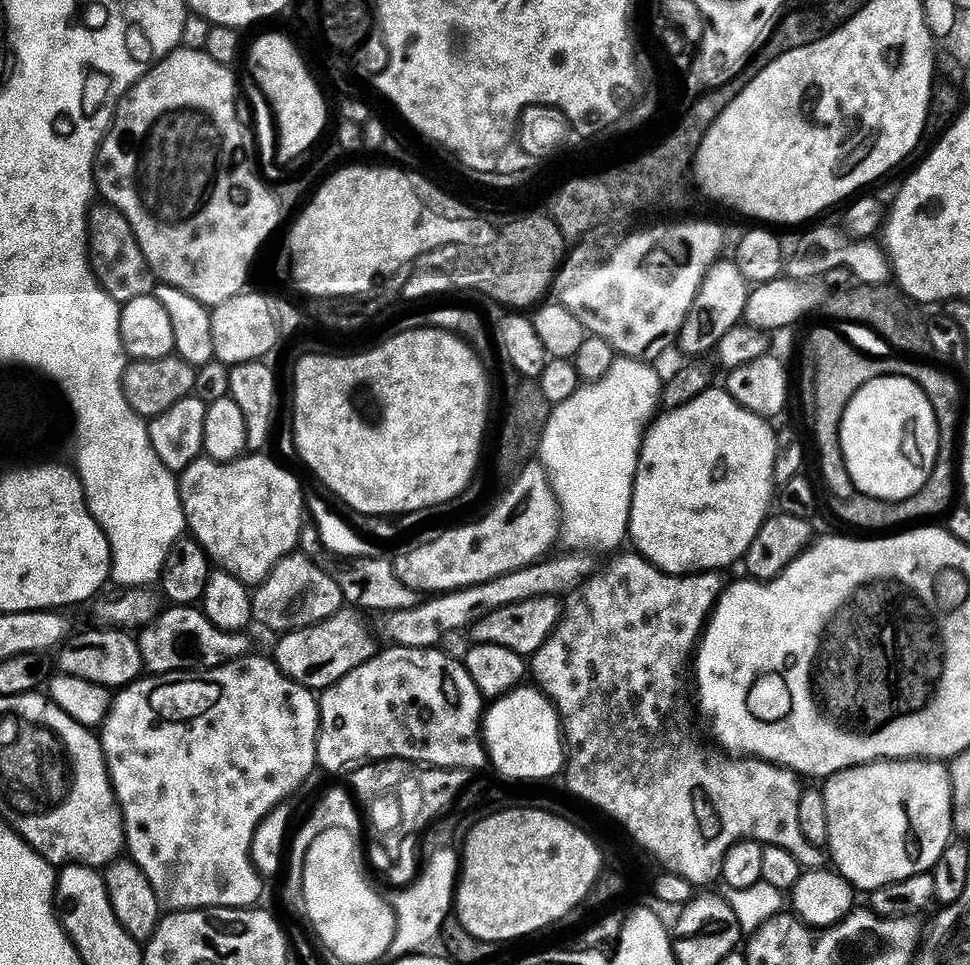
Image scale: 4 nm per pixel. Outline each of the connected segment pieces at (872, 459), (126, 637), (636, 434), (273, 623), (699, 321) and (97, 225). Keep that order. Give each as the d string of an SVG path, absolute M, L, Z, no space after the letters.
M883 376L872 380L862 386L862 390L858 390L842 418L840 445L857 493L873 496L875 500L910 498L918 494L922 486L926 486L940 453L940 431L934 418L932 403L923 390L905 376Z
M107 626L101 627L99 630L101 632L84 632L81 636L73 635L59 649L59 671L66 676L101 684L109 690L126 688L135 680L141 679L145 666L142 662L139 639L128 630Z
M617 358L612 363L610 370L602 377L601 380L594 380L585 383L579 388L574 395L566 398L566 402L555 405L551 409L548 416L548 425L544 431L544 437L540 443L540 450L538 453L539 463L543 464L548 471L548 481L552 484L552 489L556 495L556 501L560 504L560 522L562 525L562 544L565 544L565 549L571 550L576 554L597 554L596 552L608 552L619 549L620 543L623 540L629 539L630 533L628 530L628 523L630 522L630 514L632 513L632 487L636 481L636 467L640 461L640 448L644 445L644 434L646 429L651 425L654 417L657 415L658 409L661 407L661 391L662 391L662 377L651 368L650 365L644 364L643 359L640 358Z
M299 550L282 558L282 562L278 562L278 566L274 566L269 576L252 592L253 621L275 634L321 624L344 607L344 595L338 582Z
M728 258L717 260L706 274L702 286L698 290L698 298L694 302L692 312L684 323L678 337L678 348L685 352L688 358L700 358L708 351L715 349L720 339L730 330L734 330L744 320L744 311L748 305L750 285L747 278L738 270L736 264Z
M107 202L97 203L88 213L88 250L92 272L117 304L123 306L134 302L134 298L153 295L154 273L142 254L142 246L138 246L130 222Z

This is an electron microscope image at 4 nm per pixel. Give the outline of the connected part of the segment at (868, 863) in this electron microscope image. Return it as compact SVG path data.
M876 760L873 764L859 764L856 768L847 768L841 772L835 772L823 781L822 791L826 798L826 822L830 822L830 838L826 845L830 853L830 860L834 863L835 871L840 873L842 879L847 880L853 889L870 894L882 886L890 886L894 882L902 882L906 878L914 878L914 874L931 872L932 867L942 858L948 845L953 843L952 831L952 787L950 786L950 774L948 764L938 760Z

